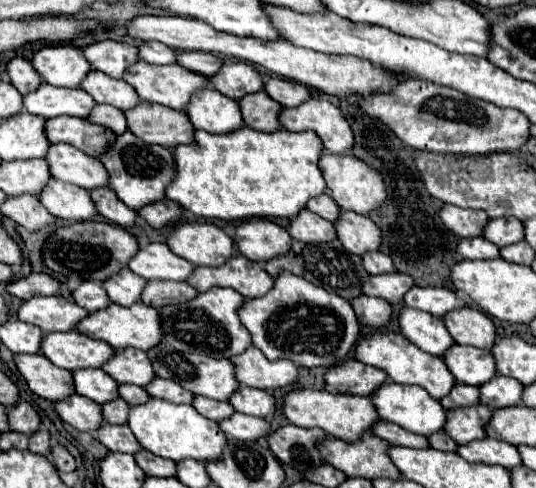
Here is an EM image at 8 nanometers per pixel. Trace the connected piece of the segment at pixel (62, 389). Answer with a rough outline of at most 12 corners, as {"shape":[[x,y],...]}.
{"shape":[[16,354],[28,388],[58,402],[74,394],[72,372],[42,354]]}

